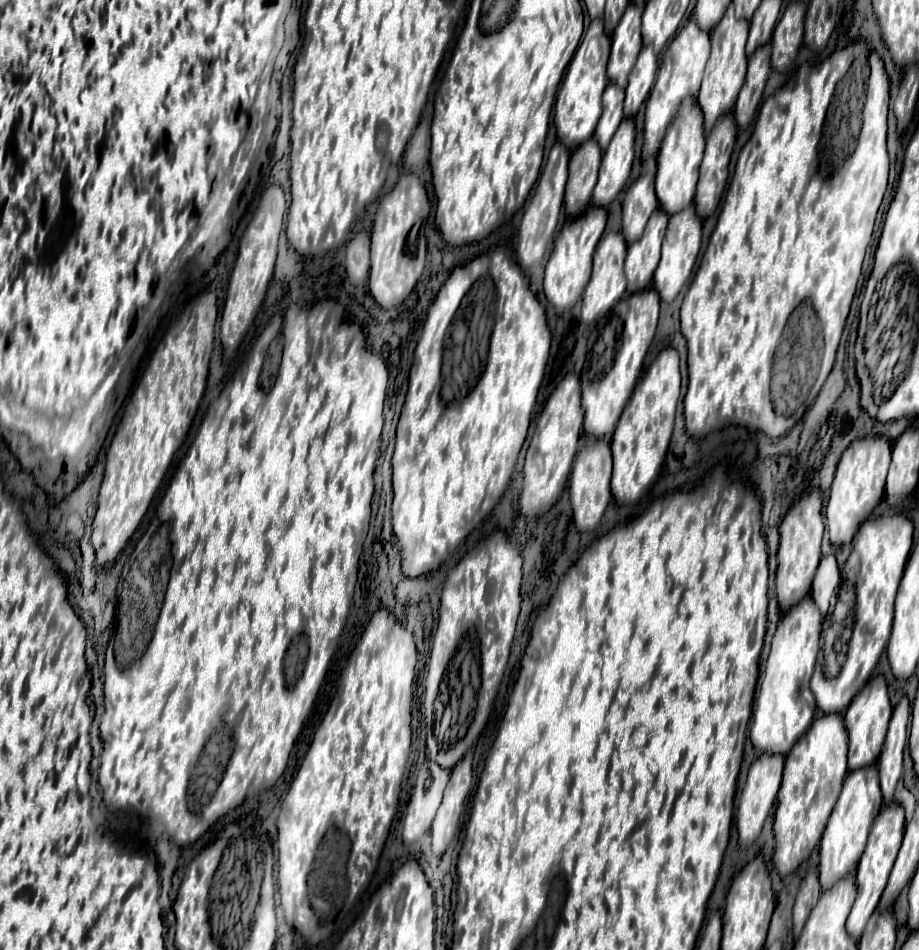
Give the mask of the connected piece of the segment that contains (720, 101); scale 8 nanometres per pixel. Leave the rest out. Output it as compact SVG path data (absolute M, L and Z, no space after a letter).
M731 3L725 17L721 19L721 23L709 35L711 35L711 57L705 67L705 77L703 77L703 85L701 85L701 93L699 93L699 101L697 101L703 111L705 135L709 135L709 131L713 129L713 125L717 123L719 117L733 111L737 95L745 83L745 75L747 75L745 45L747 45L747 35L749 35L749 23L745 19L735 17L733 3Z

